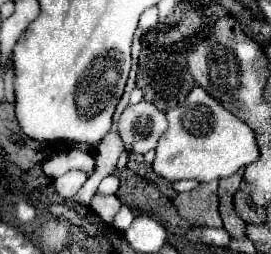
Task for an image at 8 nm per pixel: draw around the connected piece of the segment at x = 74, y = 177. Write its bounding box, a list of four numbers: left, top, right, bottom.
[55,171,89,199]

